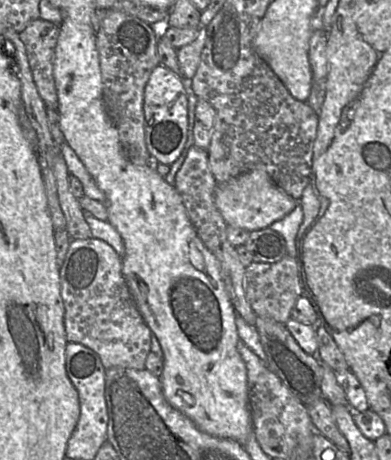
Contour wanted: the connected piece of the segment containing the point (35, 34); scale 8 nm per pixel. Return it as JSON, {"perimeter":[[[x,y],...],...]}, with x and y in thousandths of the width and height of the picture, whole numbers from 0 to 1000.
{"perimeter":[[[105,39],[79,46],[49,72],[49,80],[64,98],[95,198],[118,235],[143,241],[148,207],[136,165],[136,141],[151,72],[153,54]]]}

